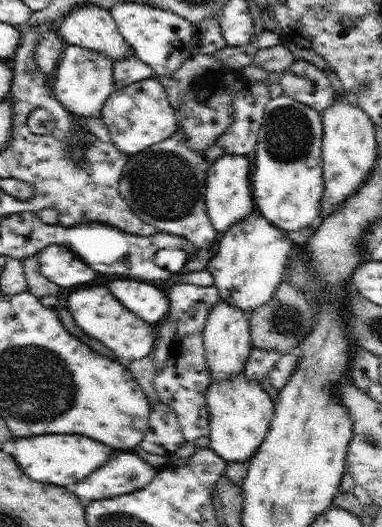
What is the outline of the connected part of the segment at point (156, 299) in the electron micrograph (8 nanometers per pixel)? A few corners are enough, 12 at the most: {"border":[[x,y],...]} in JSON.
{"border":[[110,282],[116,298],[146,322],[159,325],[169,300],[153,284]]}

